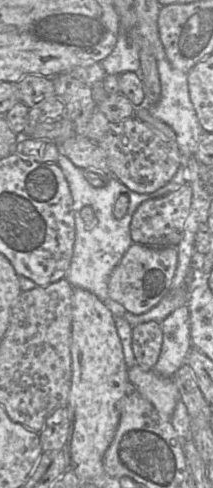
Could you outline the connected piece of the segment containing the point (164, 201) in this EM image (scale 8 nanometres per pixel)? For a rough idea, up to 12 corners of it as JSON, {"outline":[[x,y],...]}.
{"outline":[[192,187],[141,203],[133,243],[177,247],[190,214]]}

